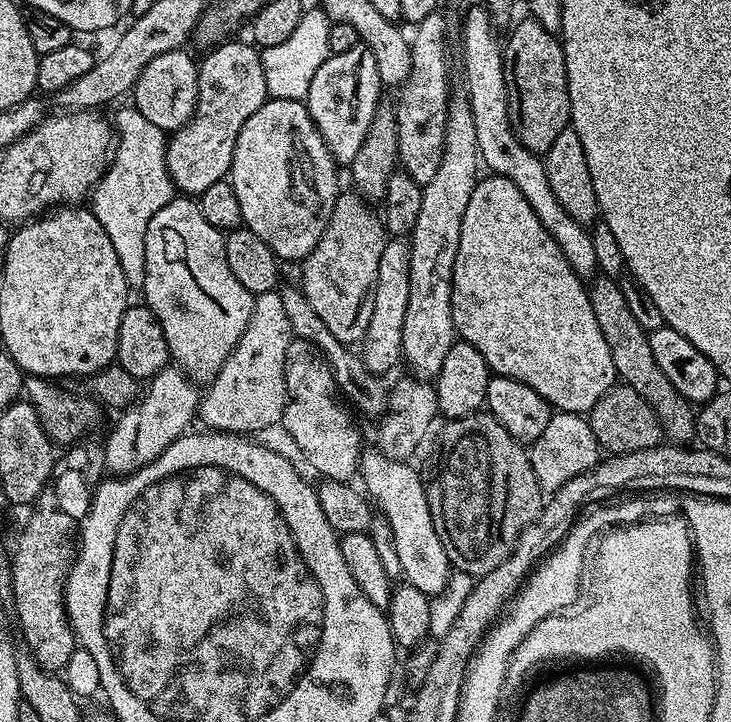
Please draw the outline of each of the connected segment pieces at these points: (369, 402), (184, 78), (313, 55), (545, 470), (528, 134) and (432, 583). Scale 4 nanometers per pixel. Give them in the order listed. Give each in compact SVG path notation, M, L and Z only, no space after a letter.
M281 287L279 293L282 298L282 306L286 309L286 318L290 321L293 337L297 341L304 341L312 345L323 356L323 360L328 364L329 370L332 371L339 395L353 409L356 407L362 415L374 416L374 418L382 417L388 409L389 385L384 385L380 381L383 379L364 365L363 355L356 353L355 356L352 353L355 351L349 345L338 342L338 338L334 338L334 334L330 334L326 322L322 322L322 318L318 318L318 313L314 310L314 306L310 306L303 287Z
M177 50L158 54L158 58L146 62L142 74L138 74L138 82L130 93L131 99L136 99L133 101L137 110L153 126L158 126L158 130L162 130L166 134L171 134L182 126L186 126L186 122L190 122L198 102L200 69L197 61L195 59L192 61L186 53L187 51Z
M309 7L305 11L302 22L298 22L294 34L286 38L278 46L270 46L260 52L262 74L266 74L266 90L274 100L303 100L307 101L310 82L314 74L318 74L318 66L326 62L330 55L330 21L328 15L319 7Z
M553 411L546 430L528 448L530 466L534 466L534 478L538 478L541 489L551 494L566 486L570 478L578 478L583 472L590 471L602 460L600 443L594 438L594 430L587 419L578 412Z
M525 18L513 26L508 41L503 41L502 51L512 129L526 150L546 153L554 138L558 138L558 134L570 124L570 94L563 43L557 33L546 30L546 26L537 20Z
M364 450L360 453L358 476L364 479L363 487L375 507L389 520L399 561L402 562L403 579L410 586L422 590L422 594L435 598L446 587L454 569L446 558L446 550L442 550L438 530L434 530L434 518L430 514L424 489L425 481L411 466L411 463L402 460L391 460L380 451Z

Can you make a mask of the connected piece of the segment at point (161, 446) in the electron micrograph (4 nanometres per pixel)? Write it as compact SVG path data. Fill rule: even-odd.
M175 366L162 369L147 381L140 399L117 415L120 417L117 418L108 441L103 441L102 444L105 469L113 477L131 476L142 466L154 462L154 458L161 456L179 436L185 435L193 427L201 399L201 389L186 373Z

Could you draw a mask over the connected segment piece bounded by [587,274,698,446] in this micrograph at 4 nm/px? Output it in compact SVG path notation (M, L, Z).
M600 274L587 285L587 289L590 306L594 306L594 319L602 330L602 338L606 338L606 346L610 346L610 358L614 358L617 377L627 387L642 394L642 398L646 398L660 422L660 431L665 441L681 446L691 445L696 440L697 409L686 398L682 398L682 394L670 386L670 378L662 374L662 366L658 366L650 350L648 333L642 330L642 326L638 326L630 306L626 306L620 280Z

